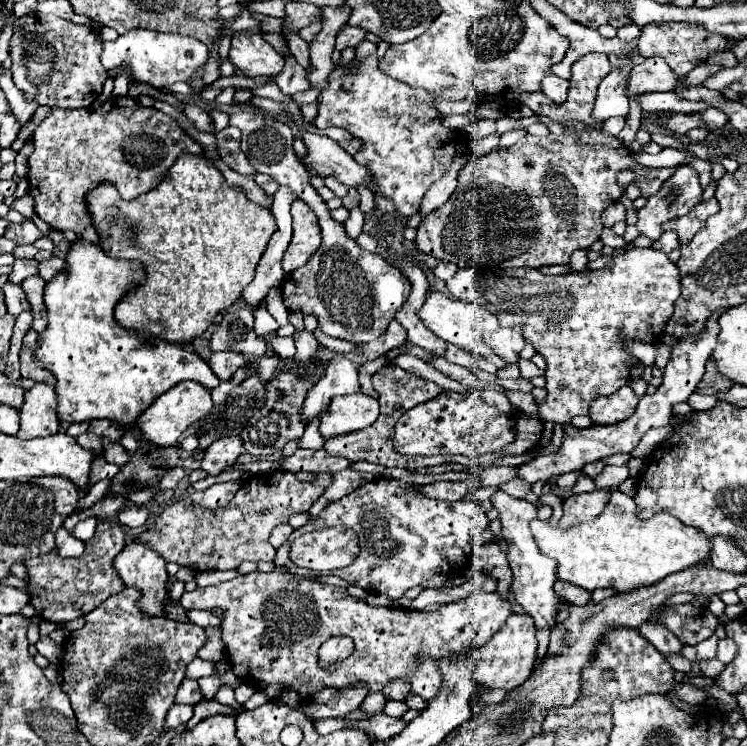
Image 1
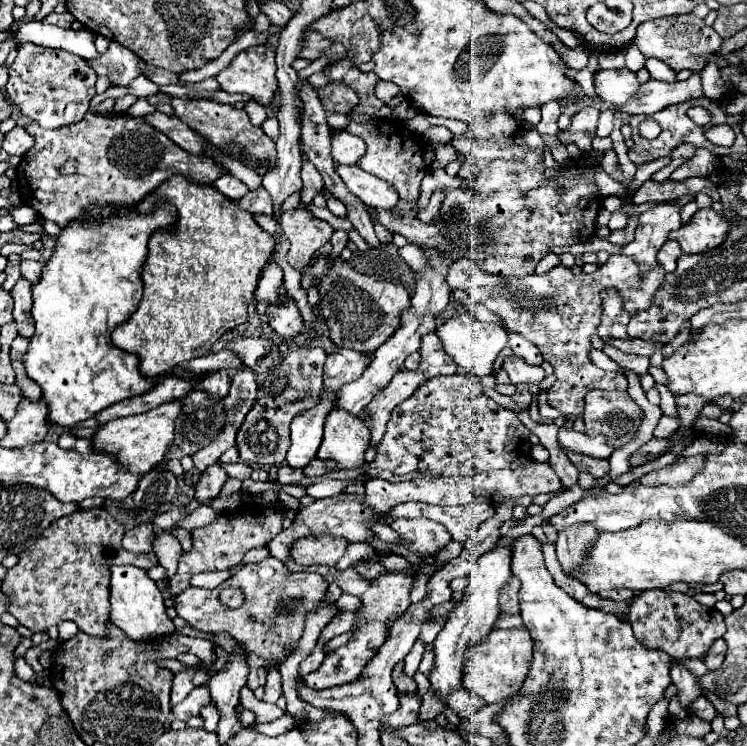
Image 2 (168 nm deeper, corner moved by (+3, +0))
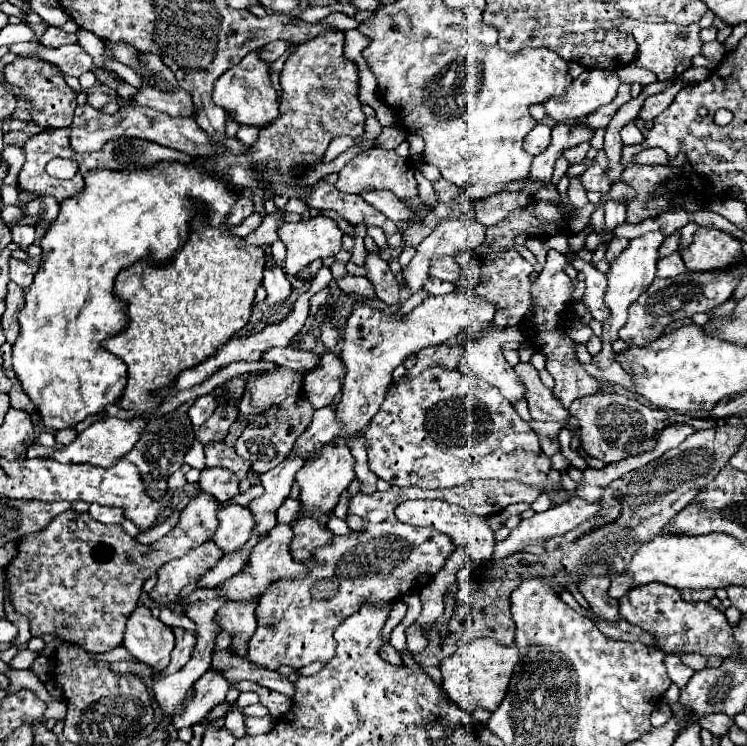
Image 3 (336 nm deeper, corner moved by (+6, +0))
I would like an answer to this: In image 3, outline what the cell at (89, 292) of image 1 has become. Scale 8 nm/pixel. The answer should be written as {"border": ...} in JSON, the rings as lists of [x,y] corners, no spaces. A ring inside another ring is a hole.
{"border":[[[160,161],[148,169],[134,171],[92,169],[86,173],[84,181],[86,185],[82,187],[82,193],[60,203],[56,221],[50,223],[40,241],[42,263],[26,291],[26,305],[18,313],[20,335],[12,345],[12,369],[42,415],[44,425],[54,431],[74,427],[88,415],[100,413],[106,405],[116,403],[124,393],[126,363],[102,347],[104,339],[126,327],[126,303],[116,299],[112,293],[116,275],[136,261],[164,263],[172,259],[176,249],[182,249],[182,227],[184,241],[188,241],[192,221],[202,207],[206,209],[210,225],[220,227],[236,203],[236,197],[222,181],[192,163]]]}

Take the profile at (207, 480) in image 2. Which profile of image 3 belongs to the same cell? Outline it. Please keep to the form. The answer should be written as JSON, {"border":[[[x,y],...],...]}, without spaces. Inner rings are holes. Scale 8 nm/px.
{"border":[[[200,493],[180,513],[178,525],[152,545],[140,545],[120,525],[102,525],[88,513],[60,513],[44,531],[18,543],[18,555],[8,565],[12,605],[30,621],[32,637],[54,633],[88,653],[104,653],[122,643],[126,619],[134,611],[144,581],[168,561],[214,537],[218,501]]]}

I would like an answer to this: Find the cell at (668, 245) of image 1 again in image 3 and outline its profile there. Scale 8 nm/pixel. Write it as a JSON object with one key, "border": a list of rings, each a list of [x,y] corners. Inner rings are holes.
{"border":[[[672,253],[670,257],[664,257],[658,261],[658,277],[678,277],[686,271],[682,265],[680,253]]]}

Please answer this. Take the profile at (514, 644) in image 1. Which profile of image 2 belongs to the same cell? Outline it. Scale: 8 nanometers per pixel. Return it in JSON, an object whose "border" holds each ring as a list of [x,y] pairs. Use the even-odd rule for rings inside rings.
{"border":[[[521,627],[513,629],[493,629],[491,635],[469,647],[467,651],[467,661],[465,661],[465,689],[469,693],[479,695],[485,703],[497,703],[507,699],[509,695],[517,693],[519,687],[523,685],[529,665],[533,657],[533,643],[529,637],[529,631]]]}

